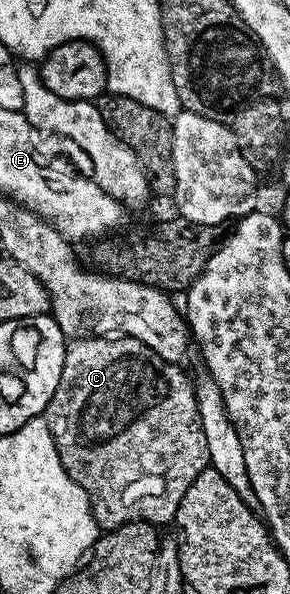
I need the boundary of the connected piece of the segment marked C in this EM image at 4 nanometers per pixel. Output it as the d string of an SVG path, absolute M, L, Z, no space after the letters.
M117 335L113 337L80 337L71 340L66 346L64 367L60 371L60 383L56 383L56 391L49 403L46 404L44 416L64 471L68 471L70 478L88 495L92 515L103 530L109 531L133 521L146 521L155 527L163 527L162 525L168 524L169 521L171 524L177 518L180 499L184 499L184 491L188 491L188 487L192 487L196 475L200 475L200 471L204 471L208 467L210 456L206 450L204 427L200 423L198 414L198 400L194 394L192 381L182 374L182 367L181 364L167 359L159 350L140 343L140 339L131 337Z

